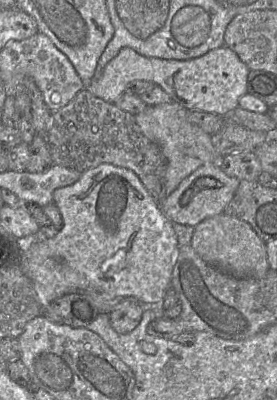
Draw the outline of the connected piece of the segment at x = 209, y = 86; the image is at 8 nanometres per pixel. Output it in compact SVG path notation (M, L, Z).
M225 45L211 50L201 57L191 60L173 60L149 58L140 55L129 47L122 48L119 53L105 66L97 80L86 83L84 89L92 95L108 103L114 103L118 97L128 91L128 86L135 81L150 81L161 87L173 100L187 110L197 110L219 116L229 116L239 104L239 99L247 94L247 80L250 70L238 55Z

